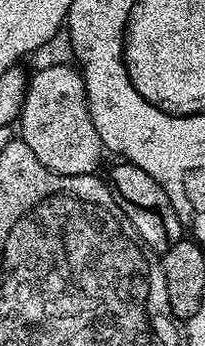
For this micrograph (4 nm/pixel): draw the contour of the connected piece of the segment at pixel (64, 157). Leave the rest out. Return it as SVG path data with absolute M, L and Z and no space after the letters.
M71 64L44 70L36 69L30 75L27 95L17 119L17 134L22 142L29 144L33 156L37 156L37 160L42 166L65 176L95 174L98 171L99 161L105 157L103 141L101 136L97 136L97 128L93 128L93 120L89 116L83 75Z

